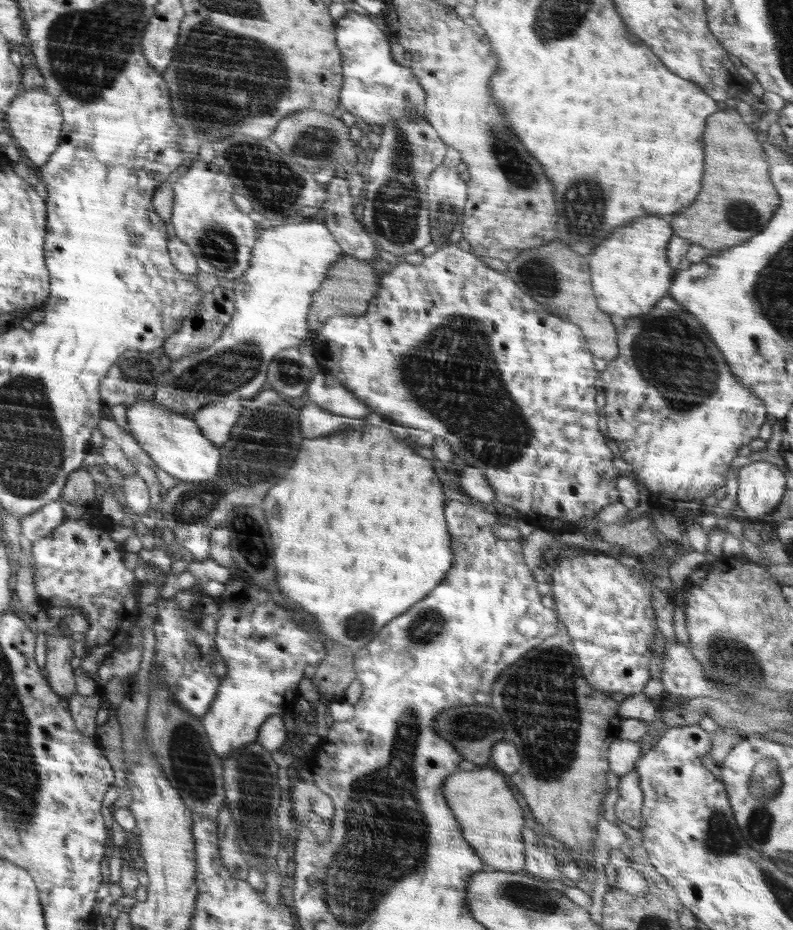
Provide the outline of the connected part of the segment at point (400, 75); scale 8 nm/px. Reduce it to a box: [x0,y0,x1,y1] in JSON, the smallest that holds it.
[335,10,426,128]

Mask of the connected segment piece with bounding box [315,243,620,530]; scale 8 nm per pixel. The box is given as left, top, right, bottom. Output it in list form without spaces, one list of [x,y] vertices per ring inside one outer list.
[[[450,243],[441,246],[430,256],[424,257],[419,264],[410,264],[405,261],[390,269],[385,275],[385,286],[372,297],[365,314],[357,317],[328,318],[322,329],[317,332],[315,338],[321,369],[332,374],[358,400],[372,408],[374,413],[388,417],[400,426],[428,430],[448,440],[448,444],[452,446],[452,452],[464,460],[462,468],[466,464],[468,467],[483,470],[486,479],[494,487],[498,506],[511,506],[539,528],[547,529],[551,526],[554,529],[561,529],[566,525],[571,525],[575,530],[578,522],[594,517],[608,504],[620,501],[616,488],[616,480],[620,477],[619,471],[612,462],[612,450],[606,445],[603,418],[597,413],[598,405],[595,396],[600,384],[599,373],[592,362],[594,355],[588,348],[588,341],[582,334],[582,329],[576,323],[546,312],[538,302],[534,302],[530,296],[520,292],[510,278],[488,268],[488,264],[493,264],[493,262],[481,259],[474,252],[461,250],[457,243]]]

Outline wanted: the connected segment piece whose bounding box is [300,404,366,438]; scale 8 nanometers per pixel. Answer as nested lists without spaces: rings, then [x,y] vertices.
[[[314,404],[300,408],[300,432],[304,438],[318,438],[324,434],[332,434],[336,430],[344,430],[348,426],[358,426],[358,424],[364,424],[362,420],[366,419],[340,418]]]

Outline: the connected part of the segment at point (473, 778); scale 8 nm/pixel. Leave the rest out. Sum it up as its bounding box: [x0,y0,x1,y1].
[444,765,524,872]

